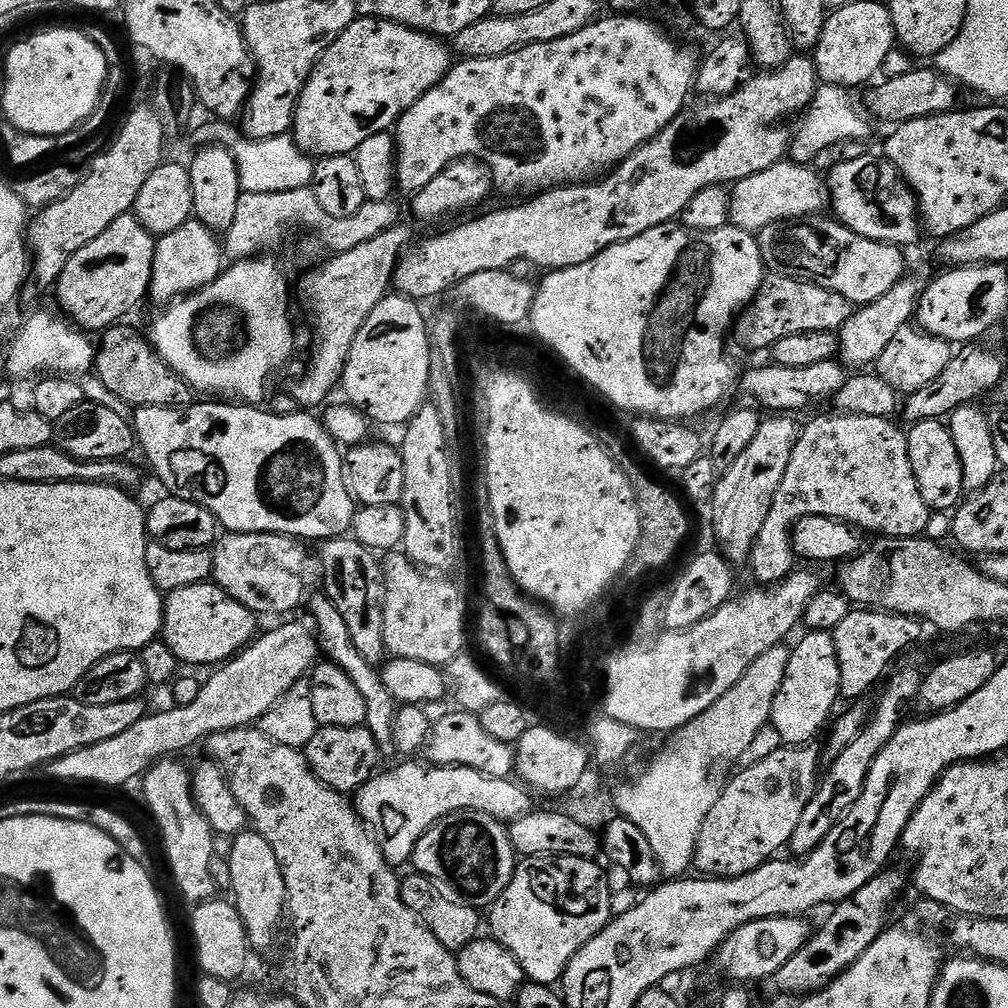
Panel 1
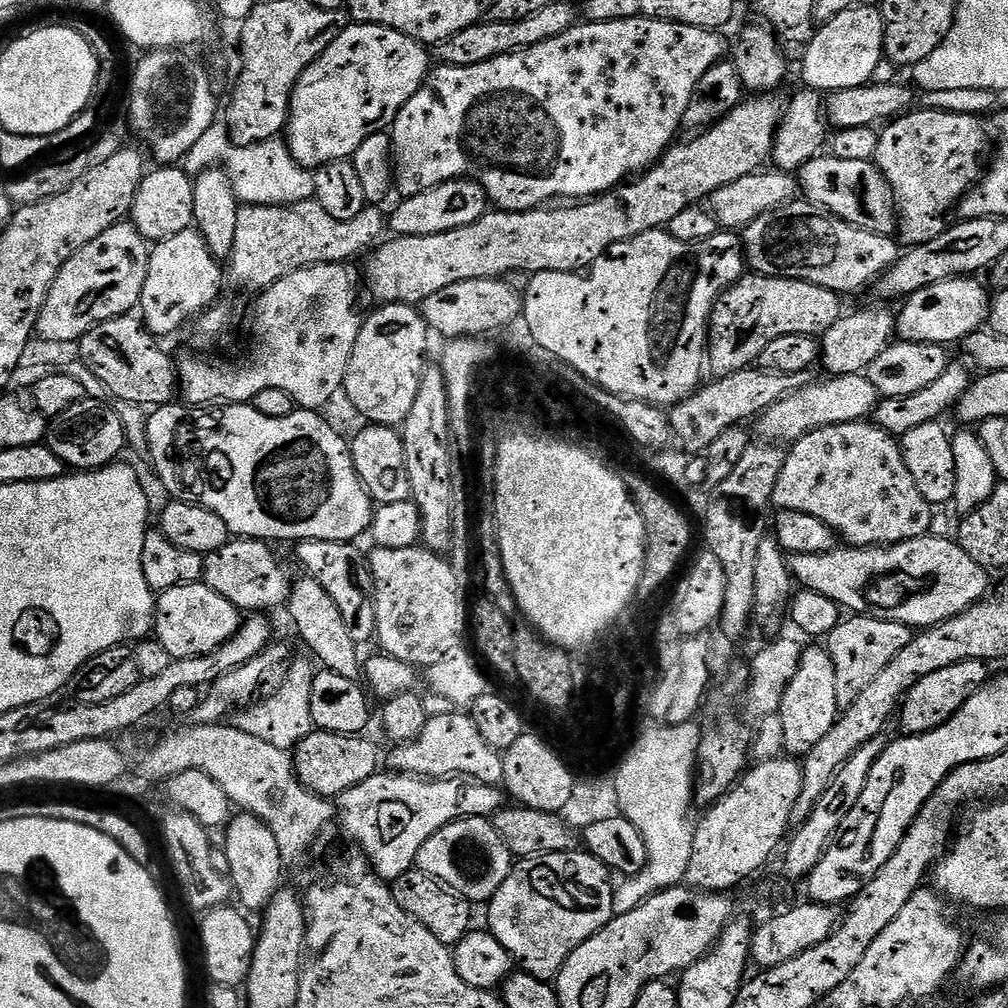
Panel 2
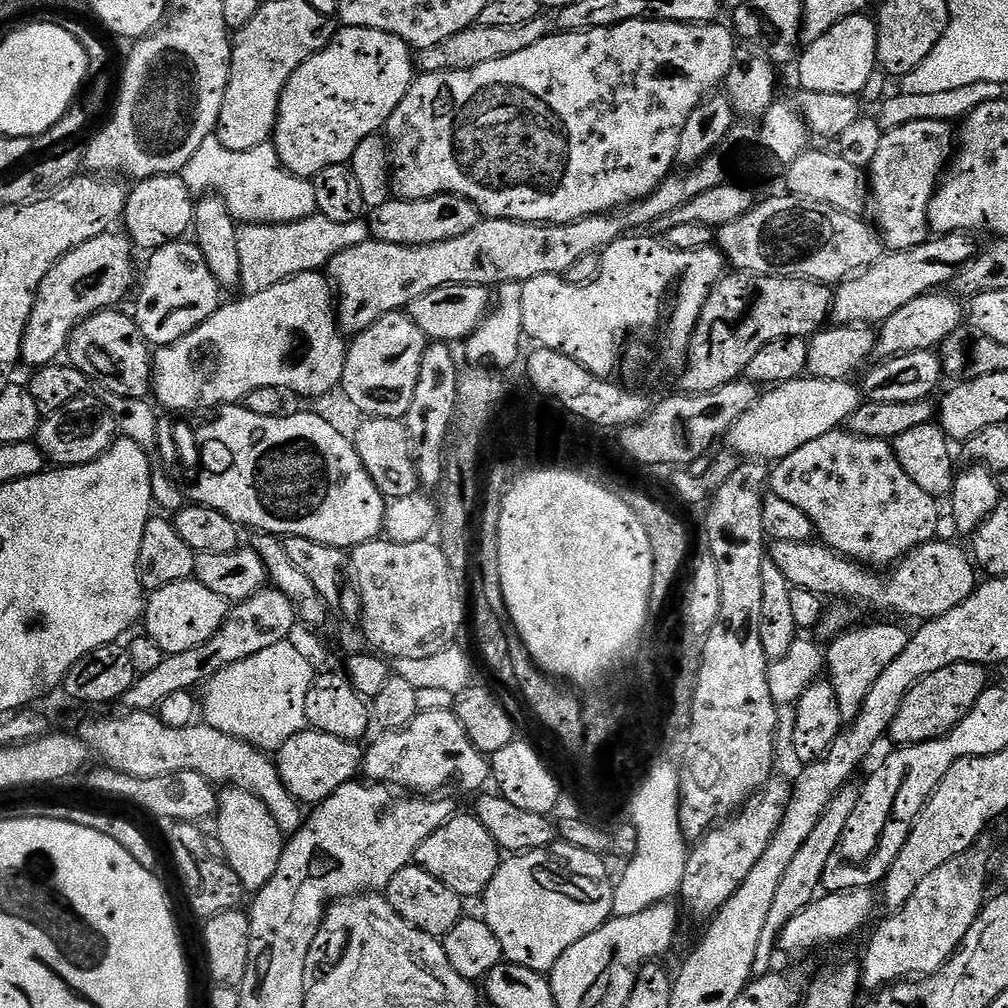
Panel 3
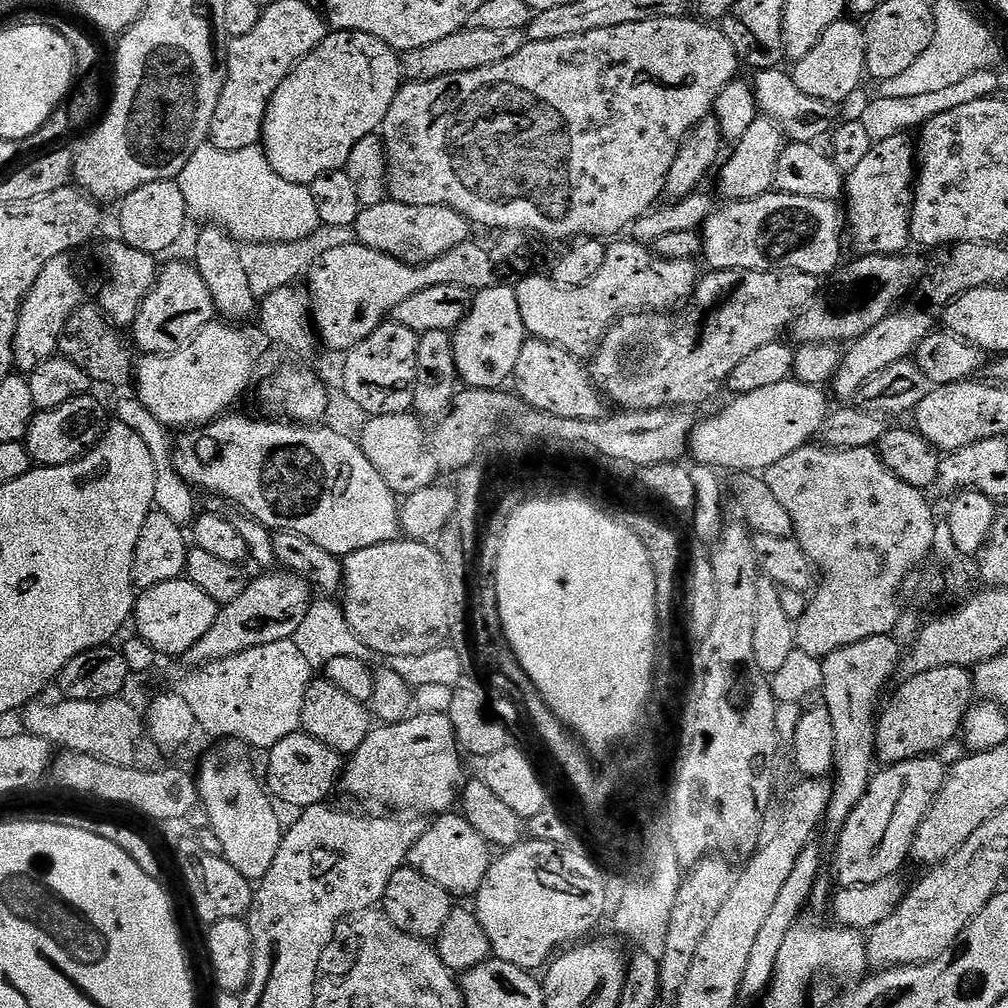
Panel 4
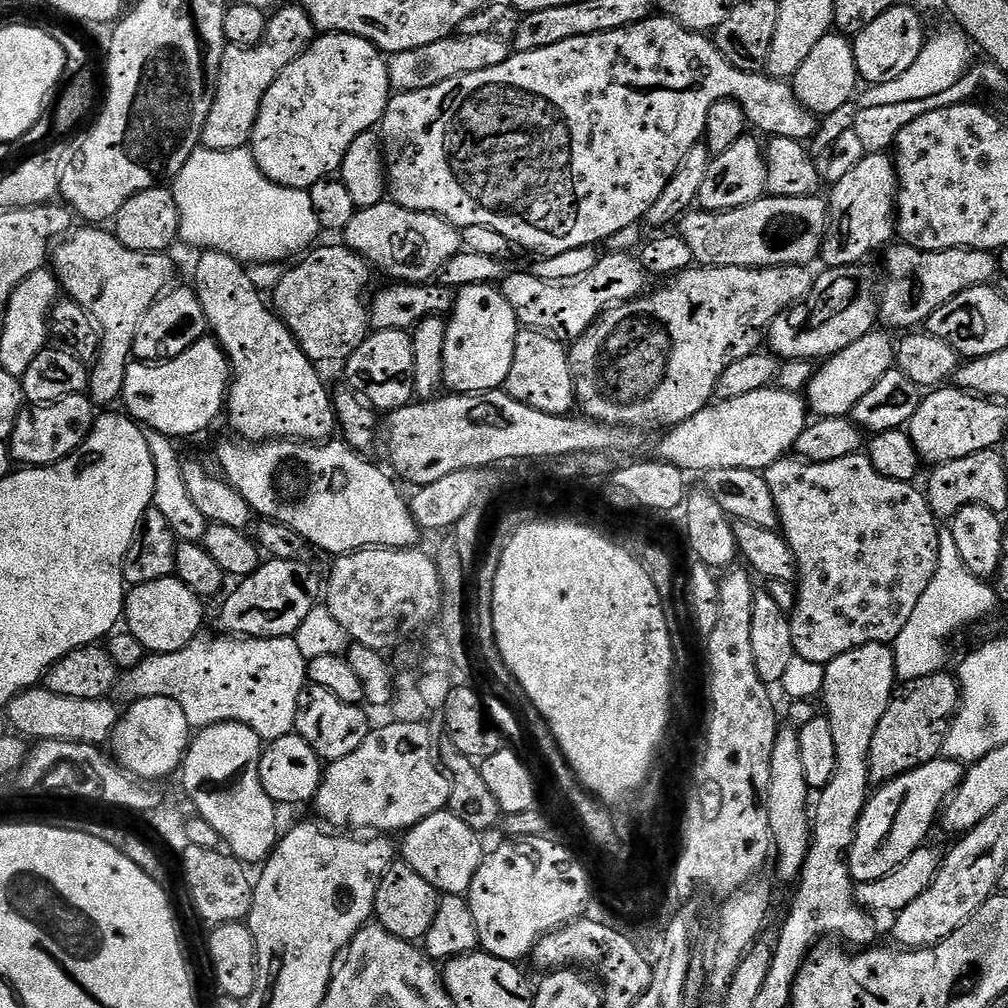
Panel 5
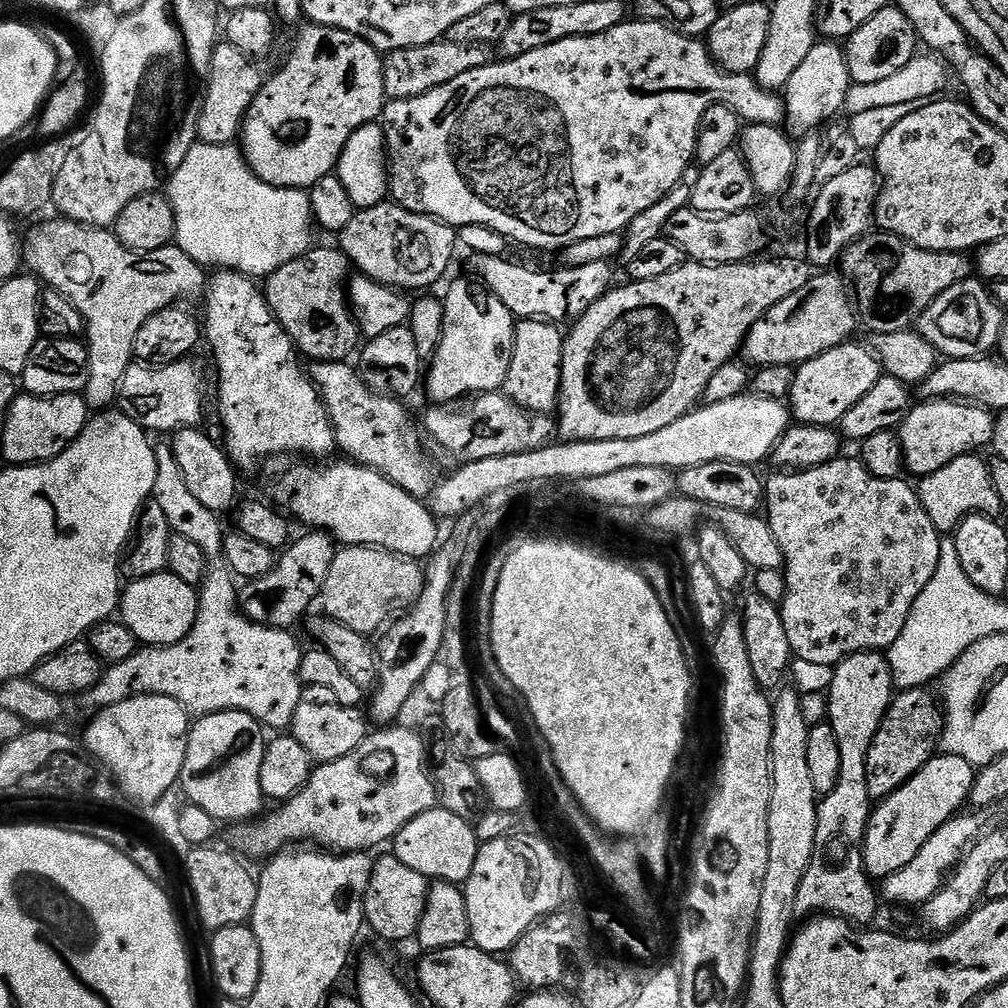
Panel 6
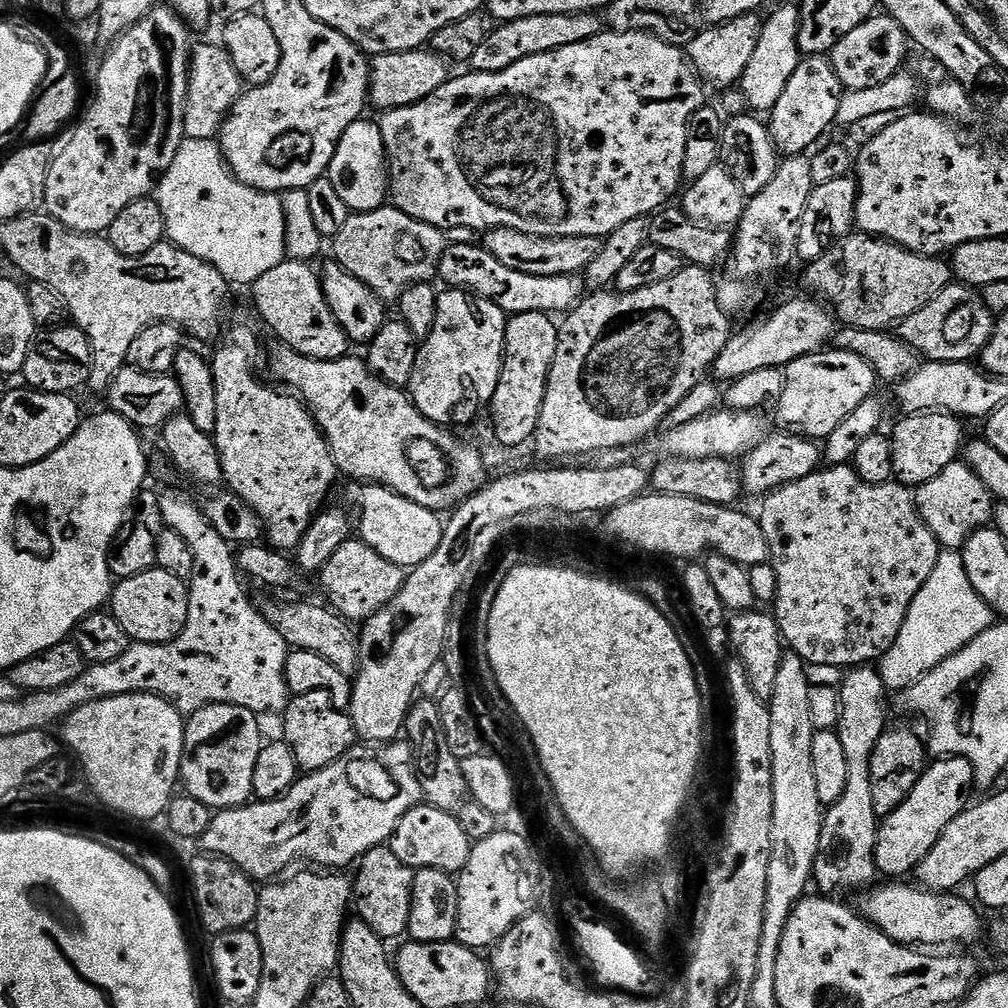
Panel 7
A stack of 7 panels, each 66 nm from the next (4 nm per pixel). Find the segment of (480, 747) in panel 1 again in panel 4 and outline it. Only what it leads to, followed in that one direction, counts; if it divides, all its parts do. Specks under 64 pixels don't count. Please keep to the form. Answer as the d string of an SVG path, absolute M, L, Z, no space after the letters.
M420 712L419 714L409 715L407 720L403 720L397 724L380 724L379 726L373 727L372 733L366 738L366 742L362 742L362 746L358 746L358 750L347 757L346 763L342 768L342 788L345 788L345 790L352 796L369 796L370 799L377 800L380 804L385 804L385 806L388 807L385 809L388 810L407 810L412 814L424 814L420 812L444 814L457 807L460 794L464 790L466 775L464 776L463 759L465 760L465 757L462 755L461 749L456 743L454 726L450 726L450 718L447 714Z

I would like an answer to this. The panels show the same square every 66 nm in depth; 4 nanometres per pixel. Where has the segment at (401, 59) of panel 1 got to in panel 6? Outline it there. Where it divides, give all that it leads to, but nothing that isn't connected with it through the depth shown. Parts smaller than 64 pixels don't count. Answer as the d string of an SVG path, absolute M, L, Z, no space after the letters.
M311 22L305 25L292 44L288 61L258 90L238 137L248 167L262 182L275 188L308 190L314 182L333 175L350 136L360 127L379 121L386 103L384 62L370 42L337 28Z

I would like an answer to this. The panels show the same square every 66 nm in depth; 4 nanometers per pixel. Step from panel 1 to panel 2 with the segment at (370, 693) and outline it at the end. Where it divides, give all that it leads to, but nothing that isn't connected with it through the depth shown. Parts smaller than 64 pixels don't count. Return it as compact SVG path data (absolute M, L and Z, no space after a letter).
M307 574L301 575L301 577L300 581L297 579L295 583L293 583L292 592L288 596L288 603L286 605L286 613L288 612L289 618L292 619L292 624L296 627L296 632L300 635L301 642L304 643L305 646L308 647L322 663L324 663L321 665L323 665L327 671L333 672L334 674L342 674L342 678L350 678L351 680L359 681L362 676L362 655L360 656L361 649L354 642L354 638L350 638L350 629L347 628L346 622L342 619L342 610L338 610L338 606L334 603L334 598L330 598L330 594L326 594L326 589L324 589L324 587L322 587L314 577Z

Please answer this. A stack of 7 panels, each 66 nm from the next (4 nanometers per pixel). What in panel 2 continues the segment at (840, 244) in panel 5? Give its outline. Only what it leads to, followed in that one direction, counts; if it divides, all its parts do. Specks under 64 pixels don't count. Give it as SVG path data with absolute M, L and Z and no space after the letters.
M925 107L924 112L916 111L912 110L896 117L879 133L874 159L876 167L892 187L892 197L896 199L898 213L898 240L901 245L908 248L917 248L934 242L934 238L944 233L944 215L959 205L964 195L972 191L982 175L980 159L988 148L988 136L990 140L989 129L988 132L984 129L984 120L980 116L940 112L929 107Z

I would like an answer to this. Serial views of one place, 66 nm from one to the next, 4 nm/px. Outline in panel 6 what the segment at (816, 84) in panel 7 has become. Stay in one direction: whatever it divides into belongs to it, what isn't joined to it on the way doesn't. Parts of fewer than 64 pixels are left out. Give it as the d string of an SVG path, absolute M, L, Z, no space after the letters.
M836 42L815 44L810 54L806 54L802 66L794 70L790 82L782 90L787 131L792 134L814 132L821 127L819 124L823 120L832 120L836 115L841 115L844 112L846 94L852 85L843 47Z

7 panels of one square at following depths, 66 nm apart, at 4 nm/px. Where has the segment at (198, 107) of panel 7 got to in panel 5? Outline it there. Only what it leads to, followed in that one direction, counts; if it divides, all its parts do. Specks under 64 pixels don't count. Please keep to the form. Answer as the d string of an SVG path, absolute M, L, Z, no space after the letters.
M292 2L285 8L277 7L269 15L266 34L255 48L228 44L224 49L220 82L216 86L210 118L206 118L203 147L210 150L248 148L252 143L252 131L256 125L258 110L262 106L262 98L266 98L266 90L274 86L278 74L282 74L282 70L286 70L286 66L294 62L294 58L301 56L317 35L318 30L308 17L308 11L300 7L299 3Z

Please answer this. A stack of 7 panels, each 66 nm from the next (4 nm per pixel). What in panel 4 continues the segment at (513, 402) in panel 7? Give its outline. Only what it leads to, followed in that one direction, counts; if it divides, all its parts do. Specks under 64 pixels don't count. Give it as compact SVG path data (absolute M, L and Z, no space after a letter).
M525 339L522 354L518 354L515 384L515 395L539 412L575 420L595 420L601 415L599 404L602 404L602 397L593 386L587 367L571 352L554 342Z

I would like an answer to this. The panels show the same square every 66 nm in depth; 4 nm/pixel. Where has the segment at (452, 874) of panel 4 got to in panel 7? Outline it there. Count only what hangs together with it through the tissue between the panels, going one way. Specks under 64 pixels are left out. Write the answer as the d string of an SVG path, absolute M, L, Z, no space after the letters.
M421 802L406 813L402 822L398 822L390 847L394 858L398 858L398 862L413 870L437 868L443 872L458 874L470 858L473 843L463 830L456 814L438 810L433 804Z

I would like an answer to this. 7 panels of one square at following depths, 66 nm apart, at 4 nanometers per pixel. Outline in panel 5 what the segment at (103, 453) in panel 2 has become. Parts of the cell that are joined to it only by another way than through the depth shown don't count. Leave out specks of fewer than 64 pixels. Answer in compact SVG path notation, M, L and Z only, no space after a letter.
M88 394L67 396L61 400L55 400L53 404L38 404L25 407L14 426L14 434L10 441L13 461L20 466L47 466L56 464L59 460L65 460L70 454L78 451L82 446L82 442L86 442L86 438L92 432L97 415L97 405L93 404L91 395Z

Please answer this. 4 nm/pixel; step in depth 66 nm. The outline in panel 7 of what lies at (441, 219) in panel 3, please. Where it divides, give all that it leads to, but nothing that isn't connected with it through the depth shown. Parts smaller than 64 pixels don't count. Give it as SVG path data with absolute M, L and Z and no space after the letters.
M383 206L369 212L352 212L346 226L342 226L342 230L338 230L338 234L331 237L331 255L346 271L354 274L358 282L366 282L366 286L370 286L370 290L374 290L380 300L396 302L410 286L427 284L436 276L436 268L446 247L444 236L441 229L426 222L418 222L410 218L410 214L402 214L402 210L394 206Z

